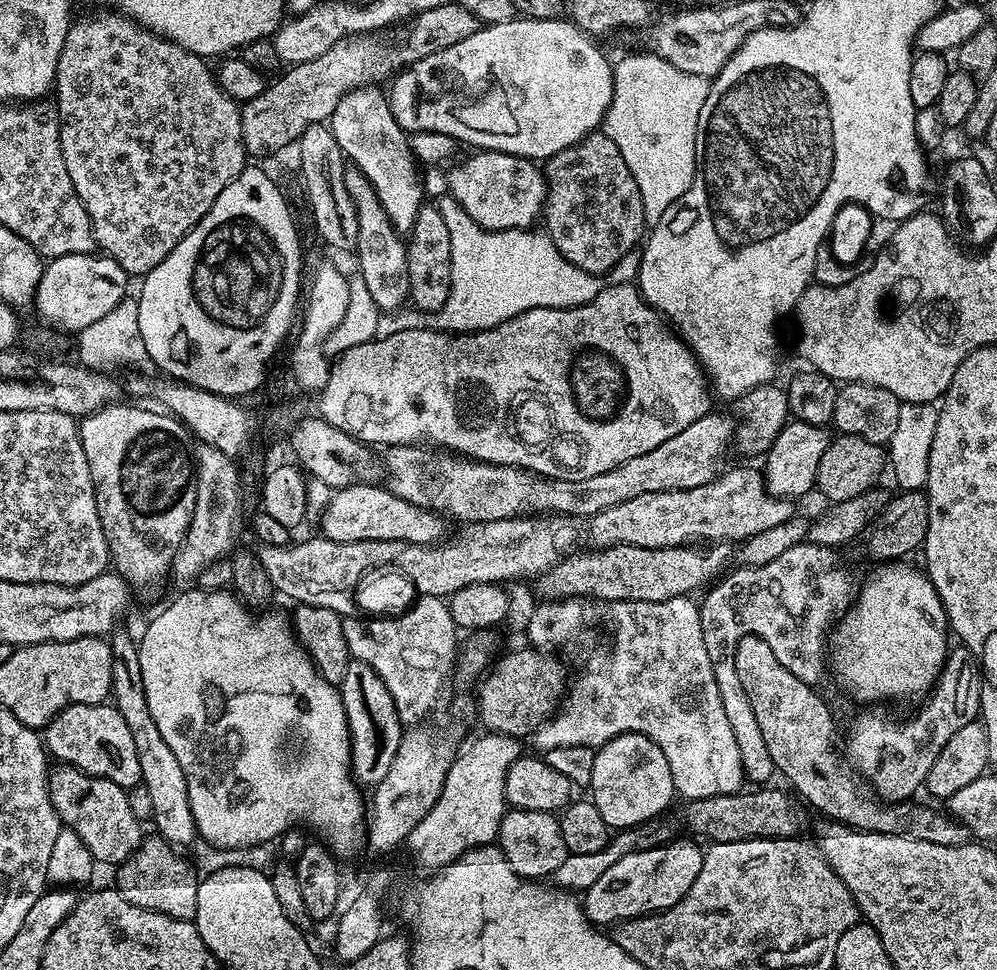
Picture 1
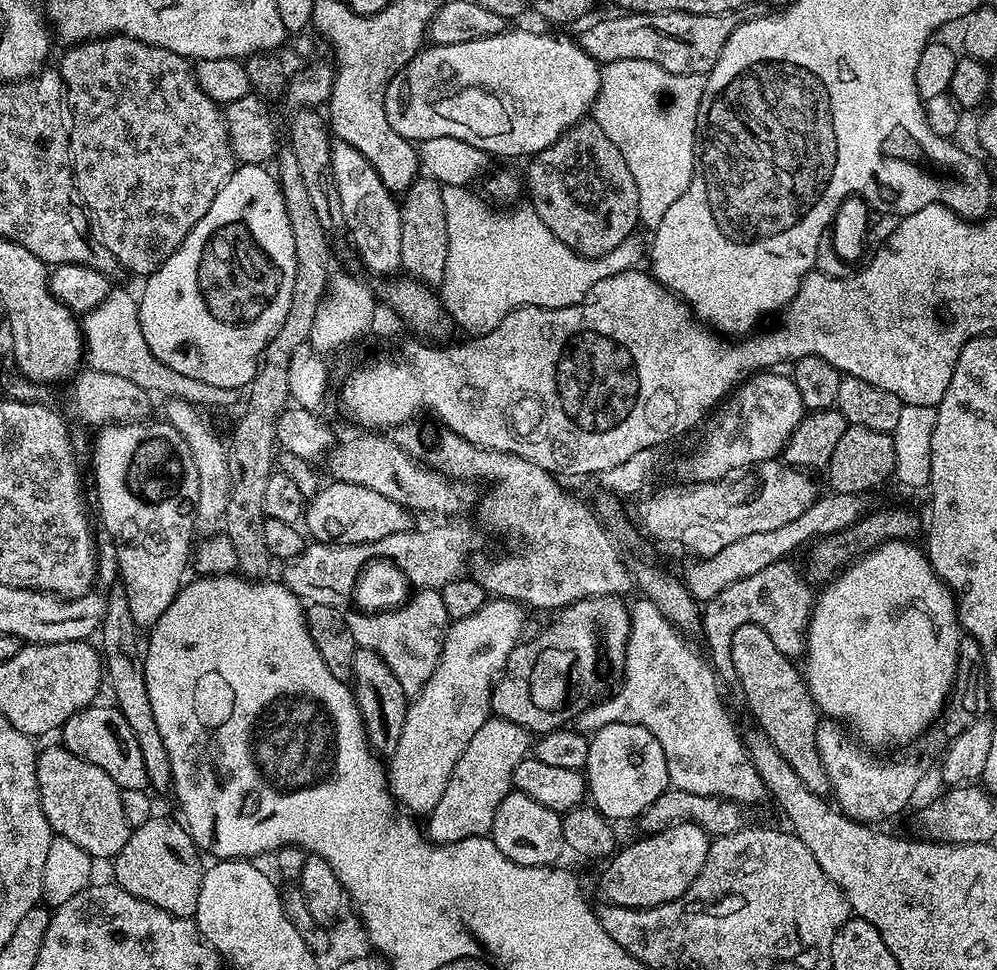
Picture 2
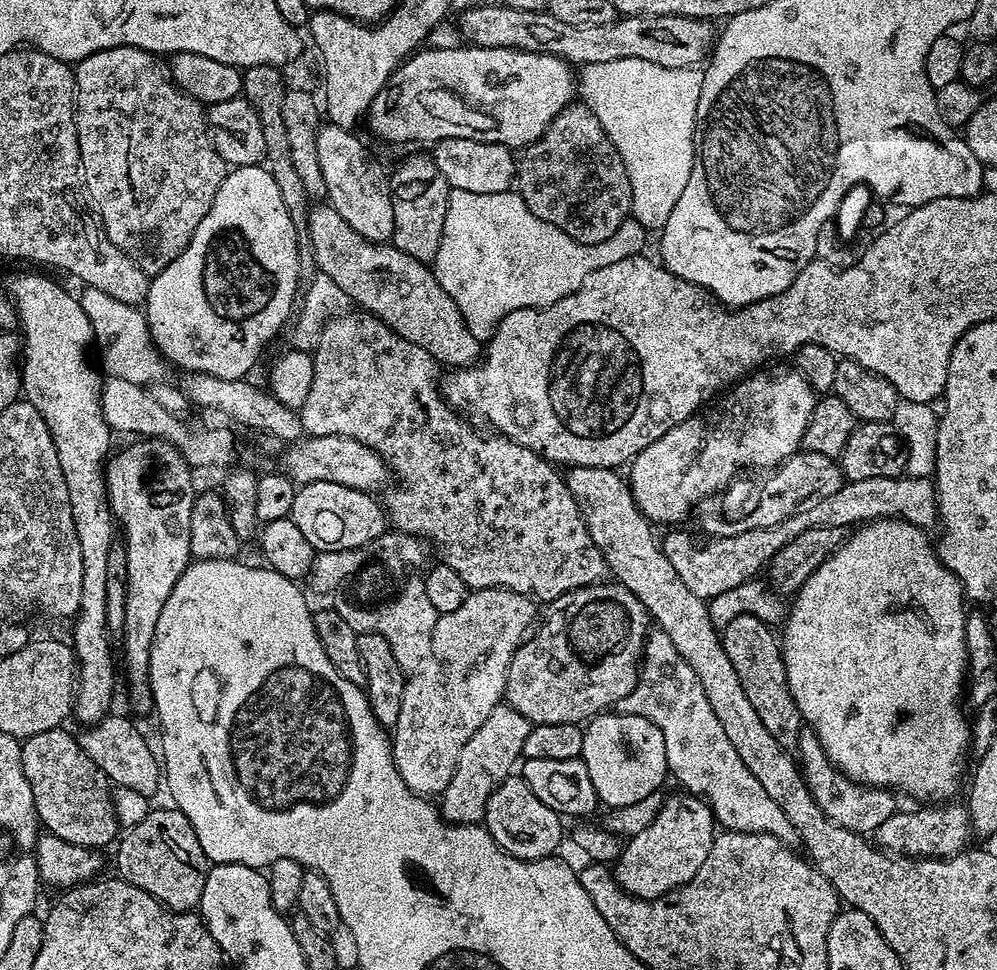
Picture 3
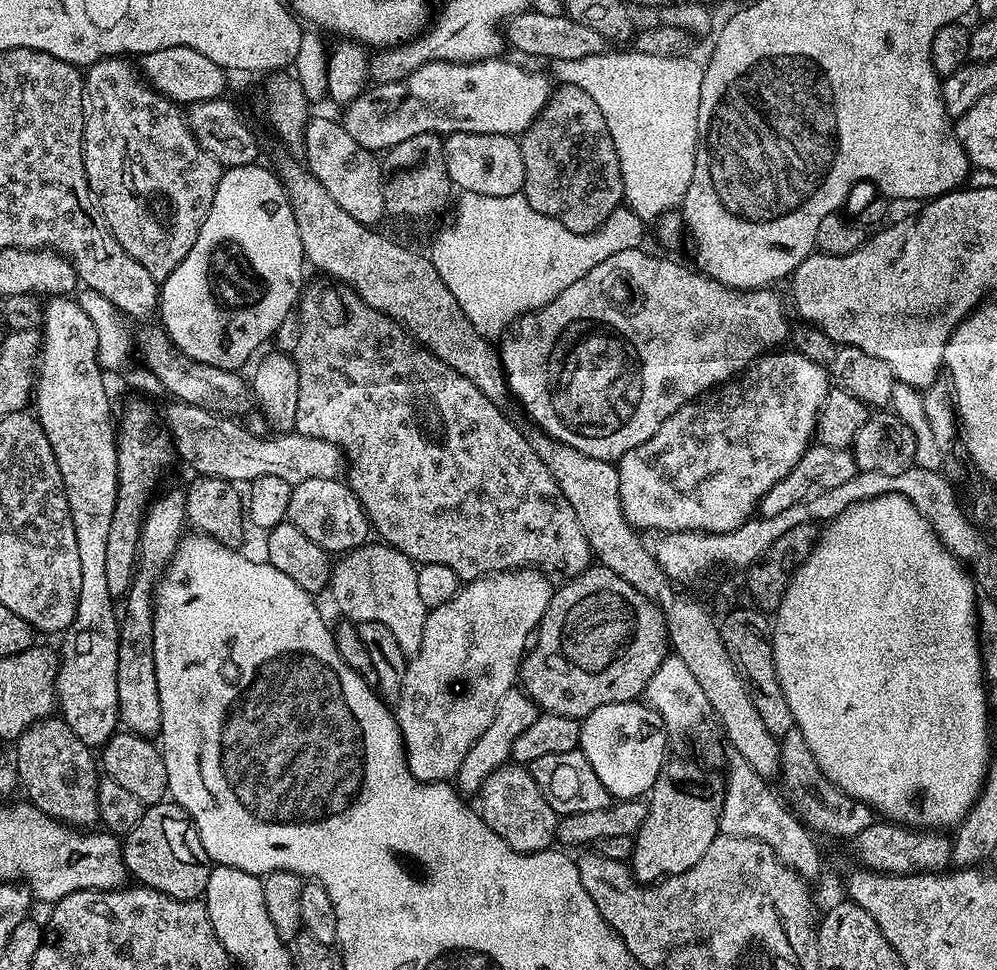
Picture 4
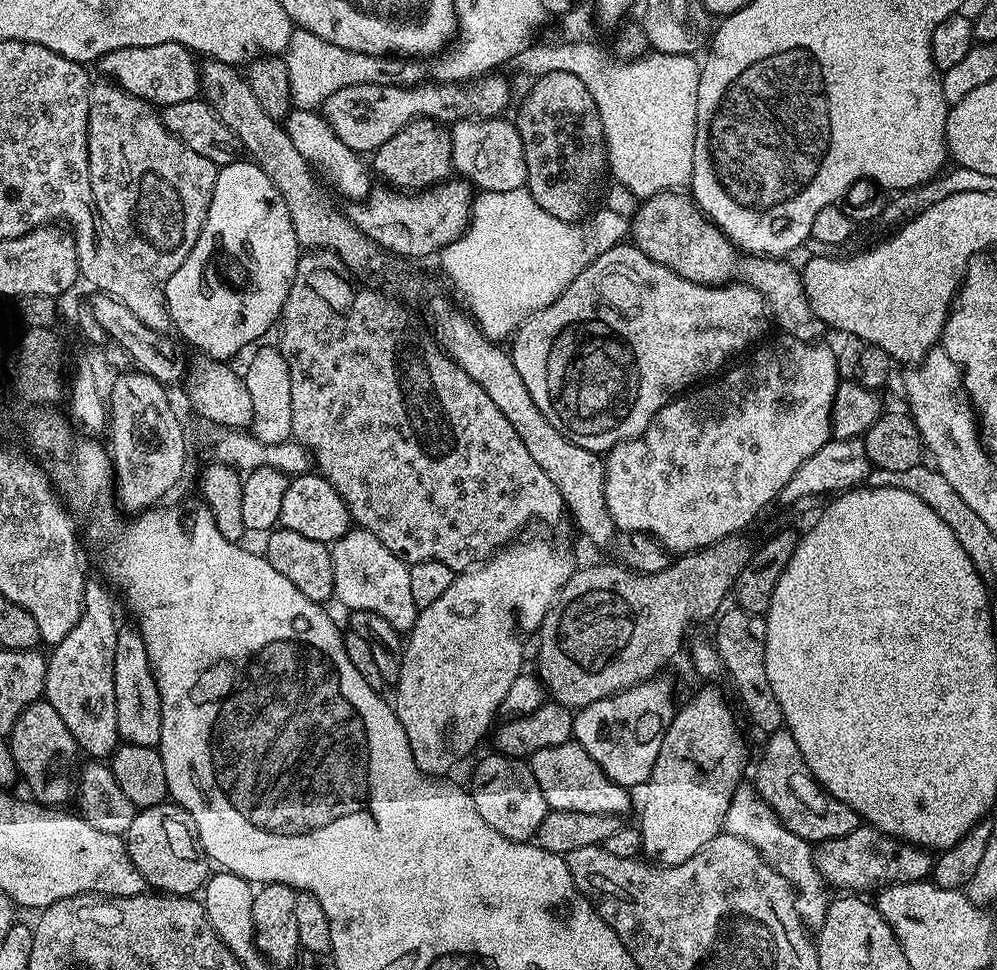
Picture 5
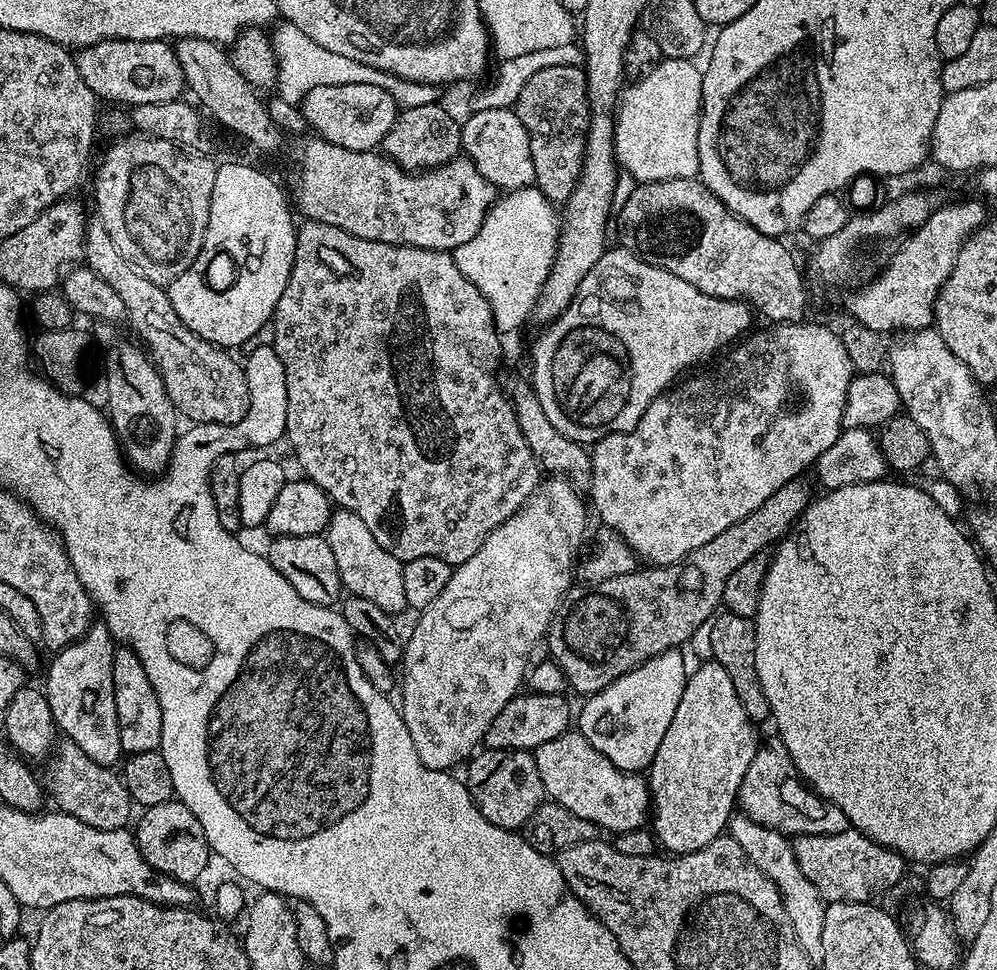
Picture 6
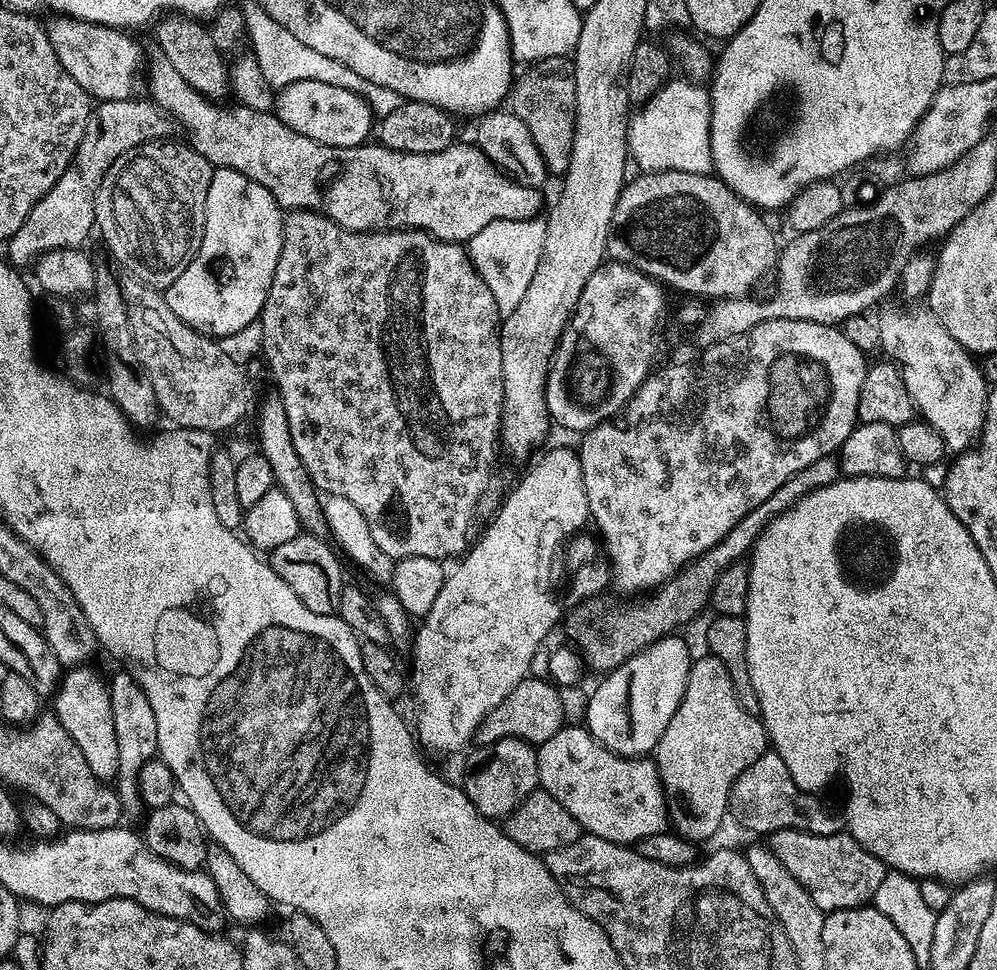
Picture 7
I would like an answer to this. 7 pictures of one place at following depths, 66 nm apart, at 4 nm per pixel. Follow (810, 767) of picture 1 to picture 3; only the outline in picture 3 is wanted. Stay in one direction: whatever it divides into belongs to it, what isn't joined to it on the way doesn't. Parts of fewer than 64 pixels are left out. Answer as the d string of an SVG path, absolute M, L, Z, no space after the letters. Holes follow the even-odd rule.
M742 614L722 630L722 639L726 658L730 658L734 674L738 674L738 682L742 682L742 690L746 690L746 698L750 698L758 718L762 718L766 730L774 734L783 748L792 750L799 745L802 721L798 706L790 694L781 641L777 633L775 636L772 632L775 631L765 620Z

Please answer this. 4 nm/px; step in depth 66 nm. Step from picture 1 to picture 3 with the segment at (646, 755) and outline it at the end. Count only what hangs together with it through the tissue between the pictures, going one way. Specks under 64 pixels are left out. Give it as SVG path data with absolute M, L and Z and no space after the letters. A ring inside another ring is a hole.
M609 710L601 712L599 716L593 716L587 721L584 728L584 741L580 751L580 759L584 761L586 770L590 770L590 782L594 782L596 799L601 805L609 809L634 806L634 802L646 798L646 794L654 794L661 791L664 776L669 775L666 762L666 742L662 742L662 730L654 726L644 716L626 714L623 710Z

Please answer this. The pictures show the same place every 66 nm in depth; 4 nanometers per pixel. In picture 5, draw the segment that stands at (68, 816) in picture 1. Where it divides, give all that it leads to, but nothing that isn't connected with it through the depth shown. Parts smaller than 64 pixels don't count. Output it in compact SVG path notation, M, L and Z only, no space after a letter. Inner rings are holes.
M41 698L30 706L26 706L26 710L22 710L22 714L18 714L18 722L14 722L12 731L8 733L6 739L10 754L16 763L19 779L28 783L28 788L32 791L31 799L35 803L45 806L64 806L67 805L64 804L67 800L73 799L77 786L74 773L78 768L78 763L76 764L78 749L74 742L74 734L70 734L70 730L66 730L66 722L62 722L58 710L54 710L54 706L50 706L48 700Z

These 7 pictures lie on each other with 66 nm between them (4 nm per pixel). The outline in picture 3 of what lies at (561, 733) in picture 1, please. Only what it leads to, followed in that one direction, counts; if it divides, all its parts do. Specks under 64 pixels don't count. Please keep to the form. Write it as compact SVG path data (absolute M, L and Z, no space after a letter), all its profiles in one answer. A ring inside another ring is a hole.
M659 630L648 633L648 640L644 643L644 659L640 662L640 677L634 690L624 700L622 710L626 714L644 716L658 730L662 730L662 742L666 742L666 762L671 779L681 784L685 793L707 800L712 807L712 815L721 829L730 832L757 832L770 834L789 846L797 843L798 837L790 818L782 811L782 806L762 790L758 778L746 770L746 762L738 758L738 750L726 738L726 730L722 730L722 722L718 722L717 715L710 708L710 701L706 698L706 690L702 690L702 682L698 682L698 674L686 666L686 658L674 650L670 638Z

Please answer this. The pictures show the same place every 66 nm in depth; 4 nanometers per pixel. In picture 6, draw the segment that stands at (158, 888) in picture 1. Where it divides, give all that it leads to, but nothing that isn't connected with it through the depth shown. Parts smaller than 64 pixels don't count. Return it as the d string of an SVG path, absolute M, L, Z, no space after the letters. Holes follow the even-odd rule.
M175 798L143 809L139 816L135 821L136 828L134 824L134 835L142 858L146 858L154 870L183 884L195 885L196 879L207 870L208 856L210 857L208 839L198 818L194 818L191 810Z

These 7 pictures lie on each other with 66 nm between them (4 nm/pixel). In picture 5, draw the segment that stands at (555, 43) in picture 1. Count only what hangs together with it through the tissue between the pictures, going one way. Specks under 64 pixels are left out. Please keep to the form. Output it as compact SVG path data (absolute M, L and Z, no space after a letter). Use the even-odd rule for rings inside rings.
M488 74L483 78L473 79L471 82L421 82L414 88L399 88L398 86L346 86L324 99L322 115L333 128L334 133L350 149L361 153L371 154L382 142L394 138L400 130L415 120L430 119L441 122L455 122L465 118L500 118L505 115L508 103L512 100L512 92L500 74Z

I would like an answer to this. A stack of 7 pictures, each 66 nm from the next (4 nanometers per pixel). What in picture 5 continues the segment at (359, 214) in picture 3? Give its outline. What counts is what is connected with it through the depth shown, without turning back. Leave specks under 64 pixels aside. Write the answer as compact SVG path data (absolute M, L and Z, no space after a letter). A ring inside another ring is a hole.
M301 108L293 109L284 117L283 126L290 135L291 142L298 152L306 158L308 164L327 182L334 186L349 201L360 202L371 192L374 182L368 171L367 161L334 133L333 128L324 119L323 115L312 109L304 111Z

